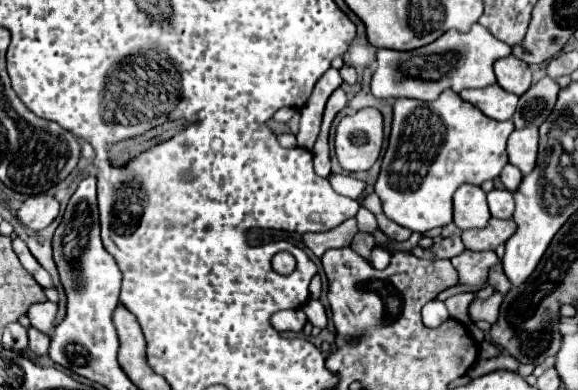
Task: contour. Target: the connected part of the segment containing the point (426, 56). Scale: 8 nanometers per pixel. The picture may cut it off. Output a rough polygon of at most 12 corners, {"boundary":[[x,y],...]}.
{"boundary":[[477,23],[379,49],[371,93],[433,101],[497,83],[511,47]]}

